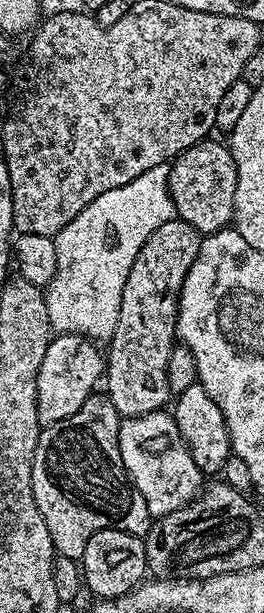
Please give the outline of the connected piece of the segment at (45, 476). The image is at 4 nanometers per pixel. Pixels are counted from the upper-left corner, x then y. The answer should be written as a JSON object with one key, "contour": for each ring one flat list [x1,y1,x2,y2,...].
{"contour":[[108,397,97,398,88,399,78,411,63,421,48,424,37,442,33,462,35,505,39,513,43,513,43,521,47,521,47,533,51,533,53,550,57,555,78,561,83,557,83,549,87,549,87,541,91,541,91,537,103,529,114,527,144,537,151,526,147,500,143,493,139,493,139,489,133,487,119,453,119,429,123,416]]}

